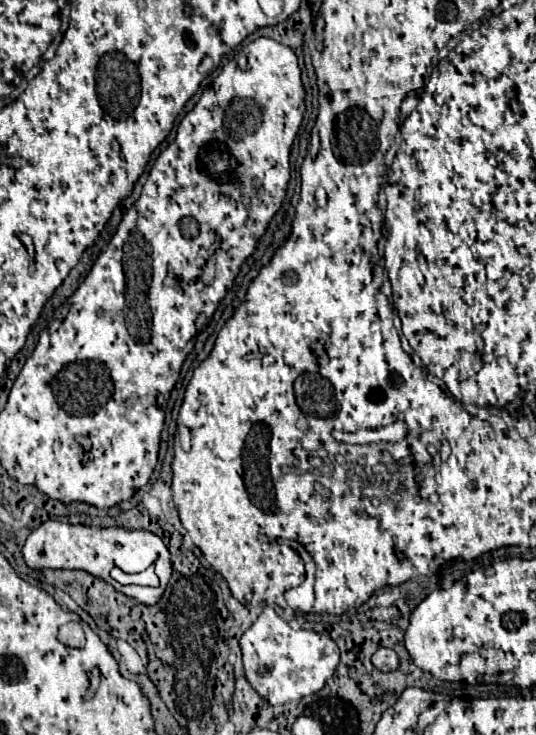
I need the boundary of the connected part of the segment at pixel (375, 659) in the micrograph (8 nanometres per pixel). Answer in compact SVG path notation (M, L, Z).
M378 648L372 656L372 664L382 672L392 672L398 668L398 656L392 648Z

